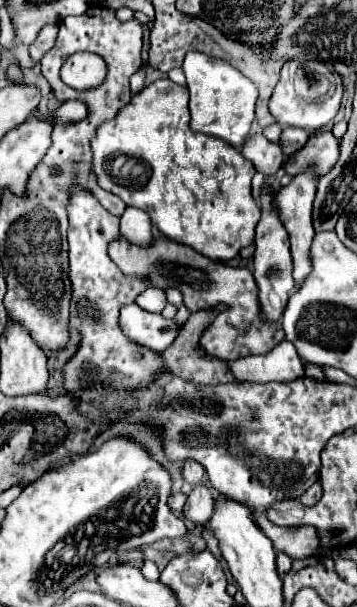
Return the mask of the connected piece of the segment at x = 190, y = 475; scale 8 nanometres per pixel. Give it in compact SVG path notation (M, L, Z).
M187 460L185 462L185 466L183 466L183 478L189 482L189 484L201 484L201 480L203 480L203 476L205 476L205 470L203 470L203 466L201 464L197 464L195 460Z

